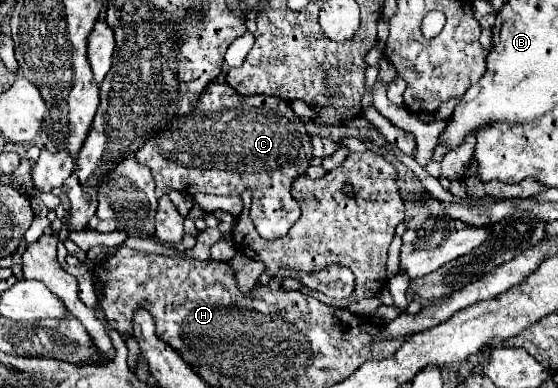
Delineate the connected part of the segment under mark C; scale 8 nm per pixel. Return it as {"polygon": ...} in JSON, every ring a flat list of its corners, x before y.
{"polygon":[[212,82,202,90,202,96,198,98,194,110,182,116,182,120,170,122,166,130,150,138,136,152,136,158,140,164,150,168,158,196,166,194,168,190,180,190,186,194,202,192,226,196,242,194,242,190,248,188,252,192,250,216,258,234,264,238,284,238,301,215,299,204,290,196,290,188,294,178,306,174,312,158,312,144,310,136,306,134,304,122,292,112,286,100,276,96,242,96,224,82]]}

